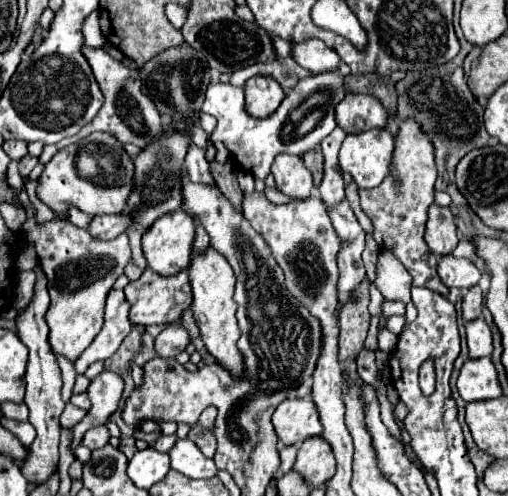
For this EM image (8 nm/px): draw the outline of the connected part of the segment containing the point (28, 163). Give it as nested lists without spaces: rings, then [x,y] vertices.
[[[26,155],[26,157],[22,157],[22,159],[20,159],[18,170],[23,179],[28,178],[36,163],[38,163],[38,157],[32,157],[32,155]]]

